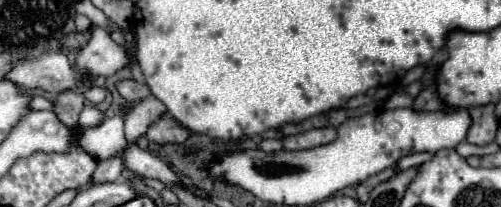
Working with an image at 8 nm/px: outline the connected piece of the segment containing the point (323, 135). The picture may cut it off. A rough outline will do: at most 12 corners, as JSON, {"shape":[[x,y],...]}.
{"shape":[[335,127],[311,129],[283,139],[285,149],[311,149],[331,143]]}

